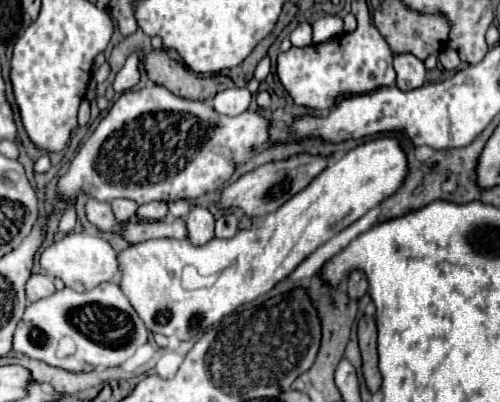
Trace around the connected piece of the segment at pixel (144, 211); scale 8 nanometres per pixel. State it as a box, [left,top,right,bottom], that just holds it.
[138,201,168,221]

